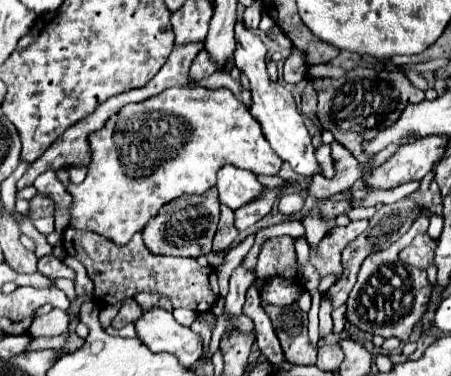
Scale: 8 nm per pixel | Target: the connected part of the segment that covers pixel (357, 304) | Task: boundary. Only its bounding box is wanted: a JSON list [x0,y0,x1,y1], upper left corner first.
[347,215,431,341]

